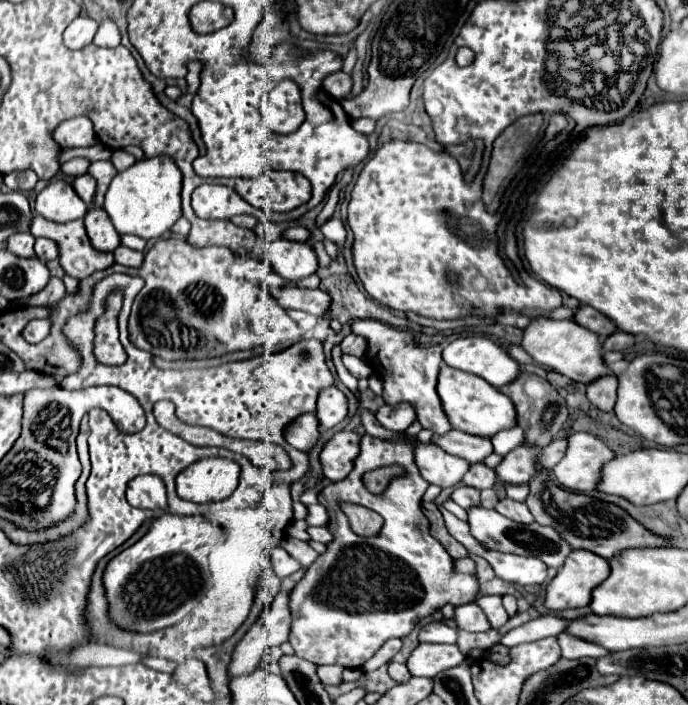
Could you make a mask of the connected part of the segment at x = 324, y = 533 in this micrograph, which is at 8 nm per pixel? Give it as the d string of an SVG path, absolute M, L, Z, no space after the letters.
M309 527L307 529L309 531L309 535L311 535L311 539L313 541L319 541L319 543L331 543L331 539L333 539L333 535L329 533L329 529L327 527Z

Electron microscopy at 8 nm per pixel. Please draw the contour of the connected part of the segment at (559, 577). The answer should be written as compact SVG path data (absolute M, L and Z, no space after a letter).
M573 549L569 557L565 559L565 565L559 569L555 579L547 583L547 599L545 605L549 609L561 611L565 607L585 607L591 603L591 591L605 579L609 577L609 561L583 549Z

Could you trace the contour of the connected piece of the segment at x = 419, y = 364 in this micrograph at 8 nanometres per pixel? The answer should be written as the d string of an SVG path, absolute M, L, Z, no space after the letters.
M361 319L351 323L351 331L367 339L367 363L381 375L383 379L383 399L385 403L413 403L417 411L417 419L425 429L431 429L435 435L445 435L453 429L449 423L441 399L437 395L437 375L439 367L443 363L441 359L441 345L431 347L419 347L413 343L413 335L409 331L395 329L387 323L375 321L375 319Z

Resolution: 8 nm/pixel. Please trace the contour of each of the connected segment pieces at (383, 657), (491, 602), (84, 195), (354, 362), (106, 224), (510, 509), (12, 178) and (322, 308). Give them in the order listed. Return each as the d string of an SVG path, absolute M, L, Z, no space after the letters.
M393 638L391 641L387 641L383 647L381 647L371 659L363 665L364 671L373 671L378 669L382 665L385 665L393 659L397 649L401 649L402 640L399 638Z
M487 595L487 597L481 597L477 601L477 605L485 611L485 615L487 615L487 619L489 619L489 623L491 623L493 629L499 629L499 627L503 627L507 623L509 615L507 615L505 607L501 605L501 597Z
M85 173L85 175L81 175L81 177L77 177L77 179L73 181L73 187L75 187L75 191L79 193L79 197L89 205L89 203L93 201L93 197L95 197L97 181L95 181L89 173Z
M343 353L343 355L341 355L341 361L343 361L343 365L347 367L347 371L349 371L353 377L357 377L357 379L363 379L363 377L369 377L369 375L371 375L371 367L369 367L363 359L359 359L359 357L353 357L353 355Z
M91 207L87 211L85 229L97 251L115 251L121 245L121 237L117 235L109 215L101 207Z
M501 499L497 505L495 505L495 511L499 511L501 515L509 517L509 519L518 523L533 523L534 518L527 505L525 503L519 503L519 501L513 501L513 499Z
M11 171L9 175L3 177L3 183L11 189L11 191L29 191L35 187L37 183L37 175L35 171Z
M285 285L283 289L273 291L273 297L285 309L301 309L317 317L329 313L331 309L331 297L321 289L299 289Z

